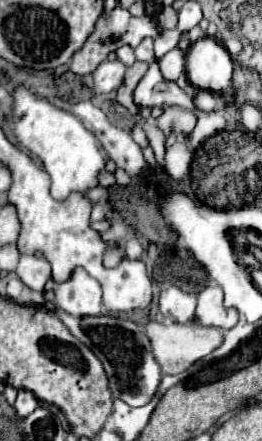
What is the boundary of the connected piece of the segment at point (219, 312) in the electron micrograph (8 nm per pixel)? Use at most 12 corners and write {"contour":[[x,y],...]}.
{"contour":[[222,289],[198,293],[196,319],[206,327],[230,329],[238,311],[226,309]]}

